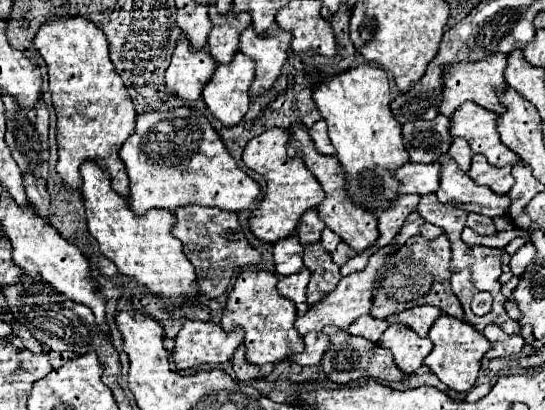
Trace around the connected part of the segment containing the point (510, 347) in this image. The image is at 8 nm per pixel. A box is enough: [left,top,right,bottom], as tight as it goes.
[483,326,525,360]

